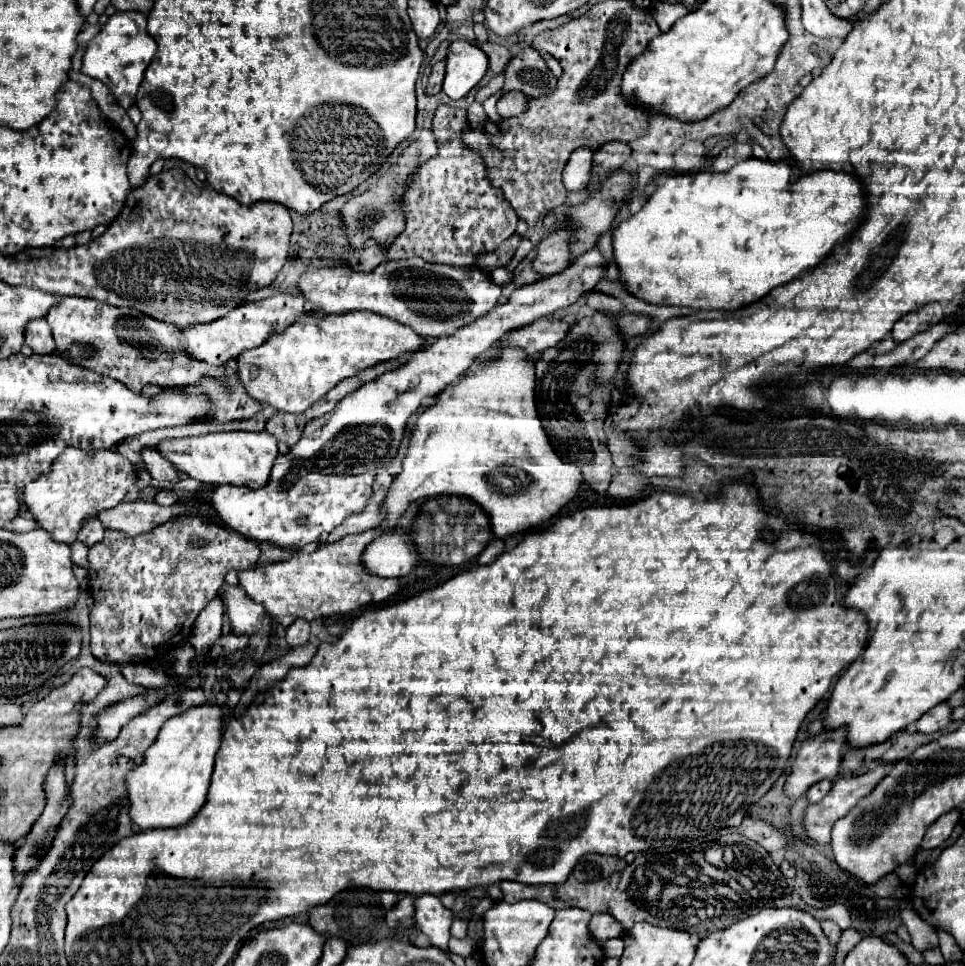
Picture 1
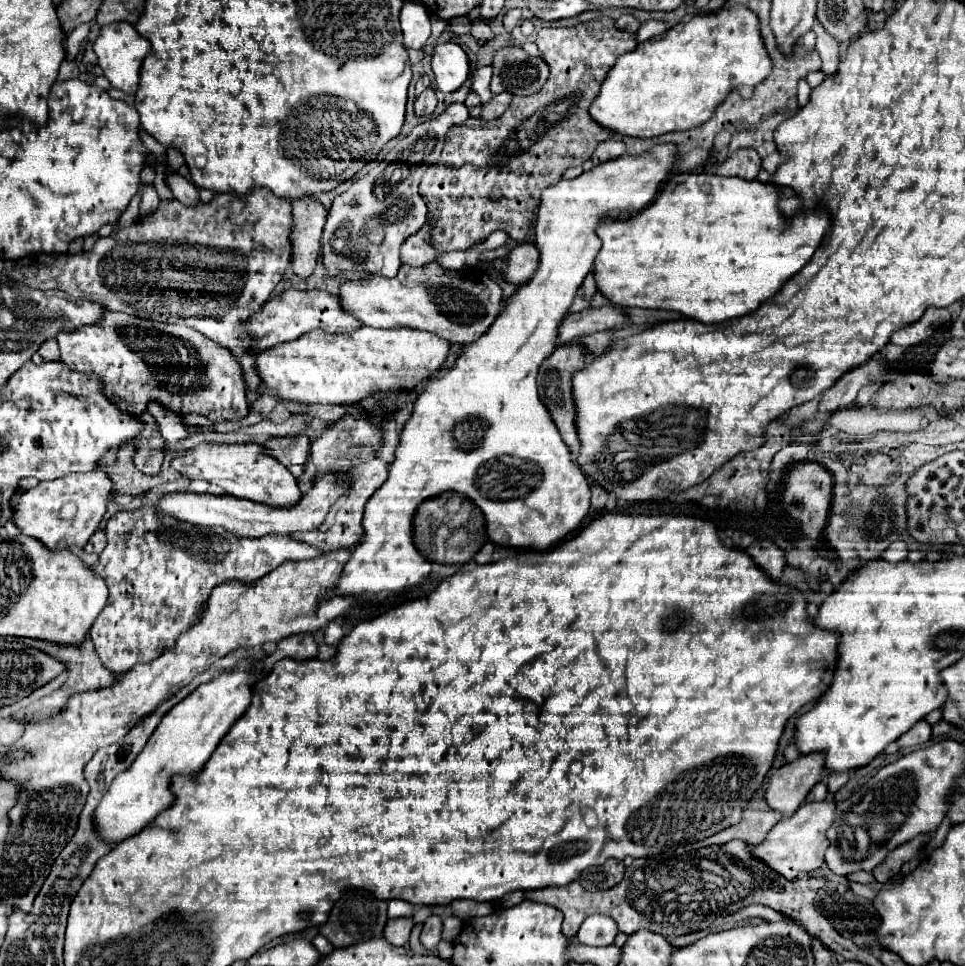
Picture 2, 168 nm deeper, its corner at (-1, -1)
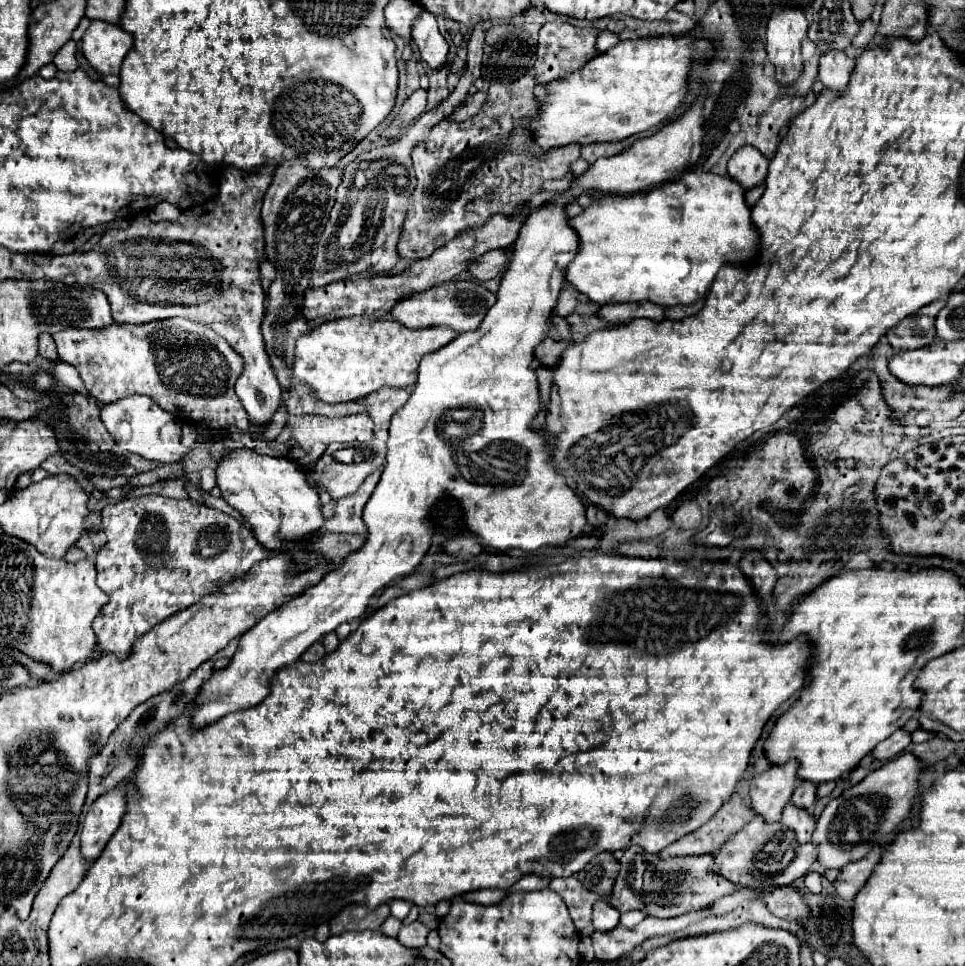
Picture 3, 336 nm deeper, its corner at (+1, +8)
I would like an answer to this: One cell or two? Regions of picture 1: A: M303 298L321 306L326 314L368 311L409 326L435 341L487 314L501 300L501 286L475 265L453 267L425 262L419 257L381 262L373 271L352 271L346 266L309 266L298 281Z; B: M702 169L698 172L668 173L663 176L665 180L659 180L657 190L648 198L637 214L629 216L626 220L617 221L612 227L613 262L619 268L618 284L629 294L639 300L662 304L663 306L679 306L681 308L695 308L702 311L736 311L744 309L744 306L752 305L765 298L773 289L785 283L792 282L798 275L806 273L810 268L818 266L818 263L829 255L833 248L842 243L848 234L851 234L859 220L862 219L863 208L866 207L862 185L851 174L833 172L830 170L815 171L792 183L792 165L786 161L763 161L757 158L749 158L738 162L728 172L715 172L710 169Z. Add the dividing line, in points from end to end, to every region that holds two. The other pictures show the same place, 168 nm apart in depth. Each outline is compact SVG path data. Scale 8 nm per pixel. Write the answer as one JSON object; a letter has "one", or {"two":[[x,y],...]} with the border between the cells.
{"A":"one","B":"one"}

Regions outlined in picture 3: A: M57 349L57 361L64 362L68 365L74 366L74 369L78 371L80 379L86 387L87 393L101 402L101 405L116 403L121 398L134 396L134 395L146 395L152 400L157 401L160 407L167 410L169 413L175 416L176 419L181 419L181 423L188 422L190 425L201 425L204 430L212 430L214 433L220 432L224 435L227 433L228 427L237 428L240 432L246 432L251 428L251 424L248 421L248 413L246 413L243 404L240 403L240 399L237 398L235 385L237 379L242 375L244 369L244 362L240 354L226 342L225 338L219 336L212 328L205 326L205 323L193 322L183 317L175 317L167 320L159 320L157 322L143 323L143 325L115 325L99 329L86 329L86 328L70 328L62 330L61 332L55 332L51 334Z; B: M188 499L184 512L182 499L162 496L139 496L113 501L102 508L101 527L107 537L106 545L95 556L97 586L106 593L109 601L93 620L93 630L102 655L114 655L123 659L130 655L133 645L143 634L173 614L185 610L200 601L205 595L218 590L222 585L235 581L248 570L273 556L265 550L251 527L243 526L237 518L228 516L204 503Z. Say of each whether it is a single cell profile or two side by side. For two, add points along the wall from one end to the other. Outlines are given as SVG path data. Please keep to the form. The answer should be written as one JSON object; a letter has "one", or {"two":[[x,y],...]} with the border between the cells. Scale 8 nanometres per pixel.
{"A":"one","B":"one"}

